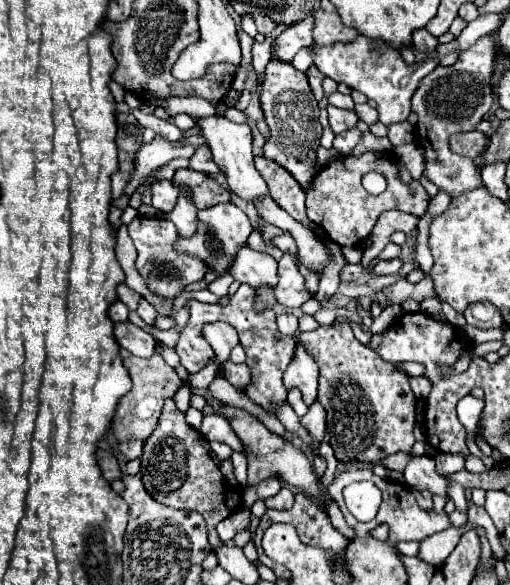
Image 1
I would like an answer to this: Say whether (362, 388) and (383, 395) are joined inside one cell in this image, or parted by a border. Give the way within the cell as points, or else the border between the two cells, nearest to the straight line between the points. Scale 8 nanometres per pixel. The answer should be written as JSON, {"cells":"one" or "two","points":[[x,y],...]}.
{"cells":"one","points":[[378,389]]}

